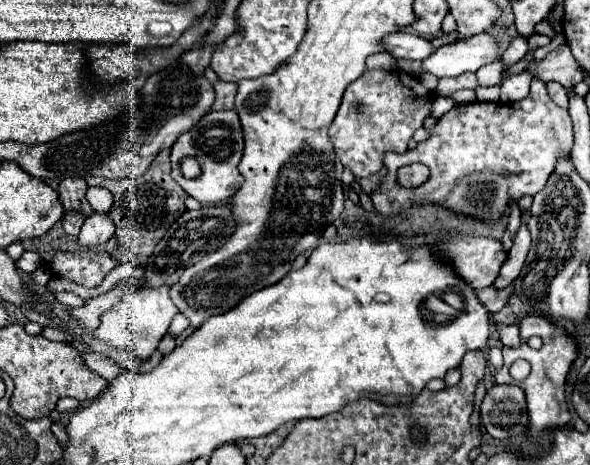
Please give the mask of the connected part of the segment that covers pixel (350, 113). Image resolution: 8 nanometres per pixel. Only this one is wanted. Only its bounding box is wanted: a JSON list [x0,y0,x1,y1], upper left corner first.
[329,70,431,178]

